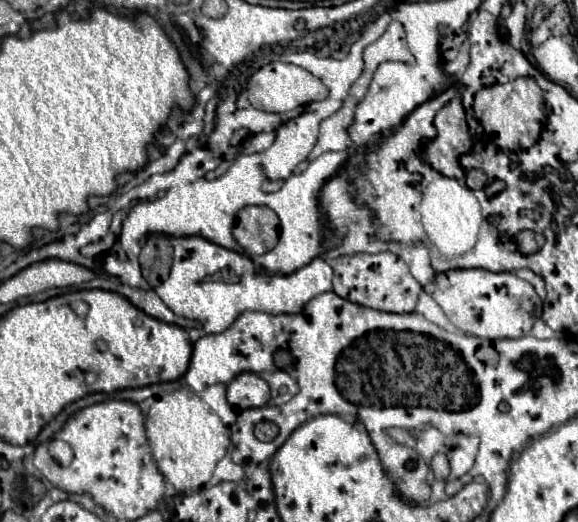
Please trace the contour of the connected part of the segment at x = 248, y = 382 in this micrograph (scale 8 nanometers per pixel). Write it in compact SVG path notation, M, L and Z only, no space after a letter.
M240 373L228 383L228 403L236 409L262 407L270 401L268 383L256 373Z

